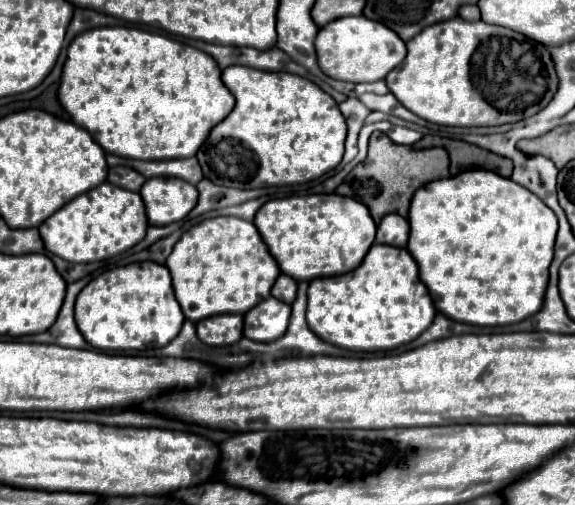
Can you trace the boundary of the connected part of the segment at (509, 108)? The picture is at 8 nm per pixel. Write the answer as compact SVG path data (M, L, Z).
M451 18L451 20L439 22L435 26L427 26L425 30L421 30L421 34L417 34L415 38L409 40L407 50L409 50L407 58L405 58L405 62L401 62L403 66L397 66L393 72L389 72L385 82L387 82L389 90L391 90L391 94L395 94L395 98L405 108L409 108L419 118L423 118L427 122L433 122L433 124L441 124L441 126L461 126L461 128L469 128L469 126L499 126L499 124L511 124L511 122L525 120L529 116L535 116L539 110L543 110L549 104L549 100L555 96L557 86L559 86L555 64L553 64L553 58L551 58L547 46L543 46L541 42L533 42L531 38L527 38L527 36L523 36L523 34L511 30L511 28L485 24L483 20L469 22L469 20L463 20L463 18Z

